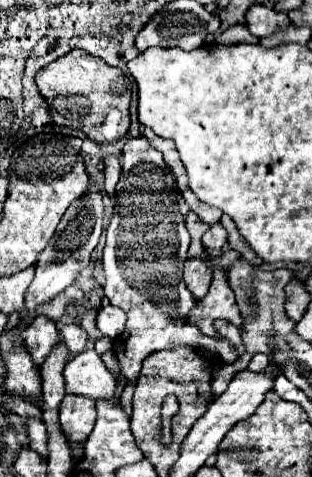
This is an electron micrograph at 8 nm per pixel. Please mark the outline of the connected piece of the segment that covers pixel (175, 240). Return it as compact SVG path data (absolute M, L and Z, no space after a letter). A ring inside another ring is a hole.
M143 136L127 138L127 142L123 146L123 154L121 154L121 168L123 168L121 174L125 174L125 194L129 194L129 214L149 214L149 218L137 218L137 222L129 222L129 226L133 226L133 230L121 230L121 234L117 234L117 242L107 242L105 250L103 250L103 268L105 268L105 278L107 278L103 292L113 306L119 306L127 314L125 332L121 336L117 336L115 344L113 344L115 356L121 364L121 372L123 372L127 384L137 380L141 362L149 354L153 354L157 350L173 350L175 346L191 346L195 350L205 348L207 352L217 354L219 362L233 364L235 358L239 358L245 352L245 346L239 338L237 326L233 326L227 320L215 320L213 328L215 328L217 336L211 338L211 336L201 334L197 330L197 326L191 326L187 322L189 310L195 308L195 300L183 282L183 262L181 262L181 254L187 254L187 248L189 248L189 232L185 226L181 226L181 218L177 218L177 214L173 214L173 210L169 210L169 202L173 202L173 198L169 198L169 194L177 194L177 190L173 190L175 178L169 178L169 174L173 174L173 172L169 170L169 166L165 166L163 156ZM133 254L149 254L149 258L133 258Z

